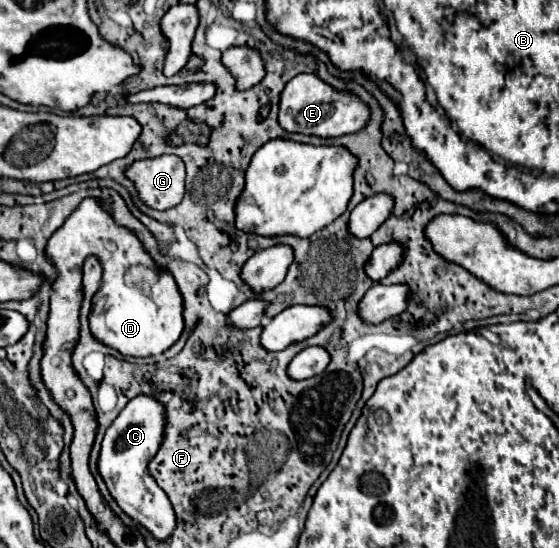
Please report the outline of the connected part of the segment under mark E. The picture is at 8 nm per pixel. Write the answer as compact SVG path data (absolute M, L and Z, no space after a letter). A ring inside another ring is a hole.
M314 73L296 75L284 91L280 93L280 111L278 111L280 127L288 133L302 133L302 135L316 135L322 139L340 137L348 133L360 131L368 123L368 107L354 95L346 91L336 91L334 87L326 85Z

